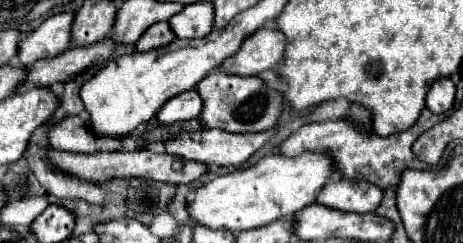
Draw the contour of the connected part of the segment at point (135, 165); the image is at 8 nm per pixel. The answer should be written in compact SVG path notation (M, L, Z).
M51 150L49 152L51 162L69 174L75 174L77 178L91 180L91 182L103 182L109 178L149 178L157 182L169 182L169 184L189 184L201 178L209 172L209 166L195 160L185 160L177 154L167 152L151 152L151 150L133 150L133 152L97 152L97 154L69 154Z

